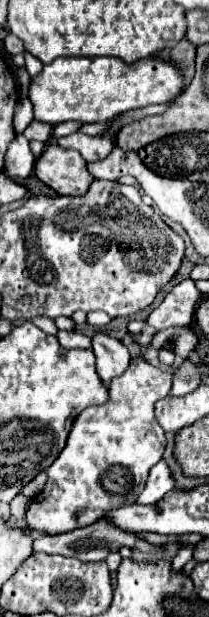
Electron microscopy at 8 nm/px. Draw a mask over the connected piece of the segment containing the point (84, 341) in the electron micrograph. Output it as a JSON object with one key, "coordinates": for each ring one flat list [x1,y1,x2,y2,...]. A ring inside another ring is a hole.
{"coordinates":[[59,332,57,340,63,348,91,348,91,338,75,332]]}

